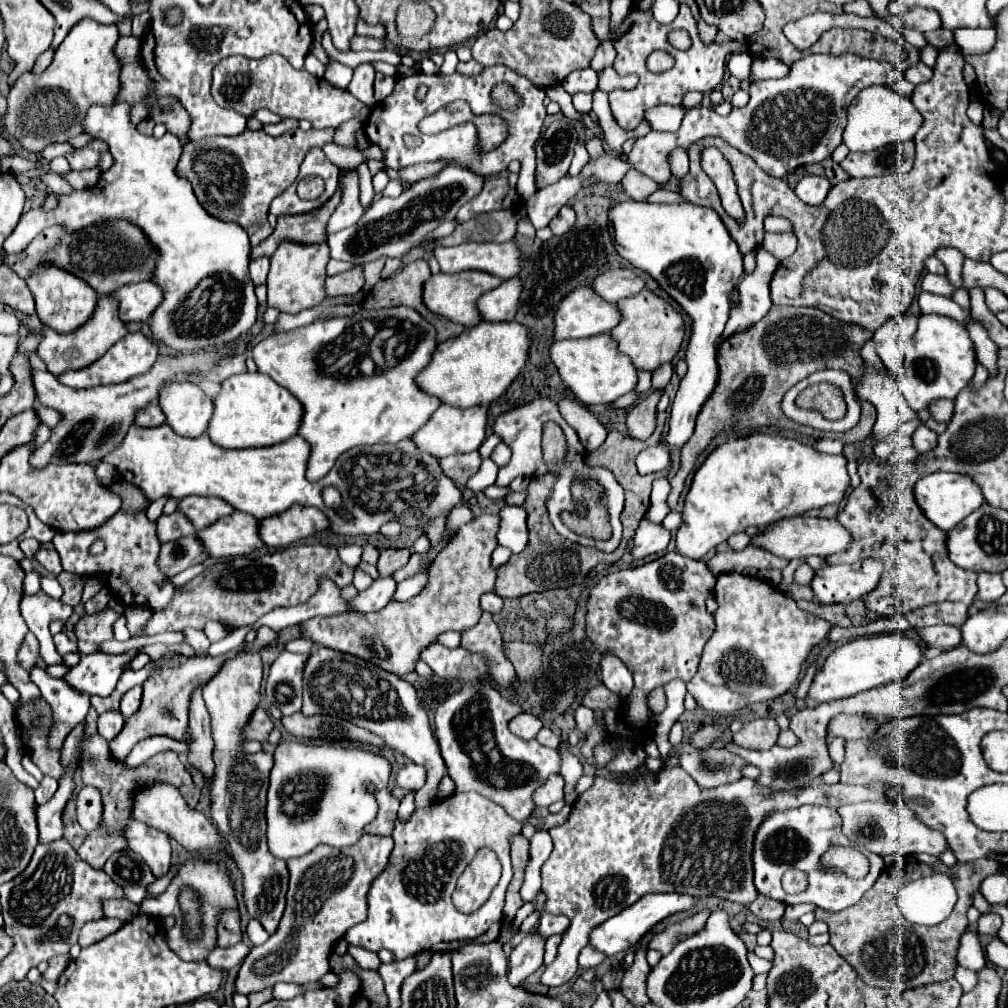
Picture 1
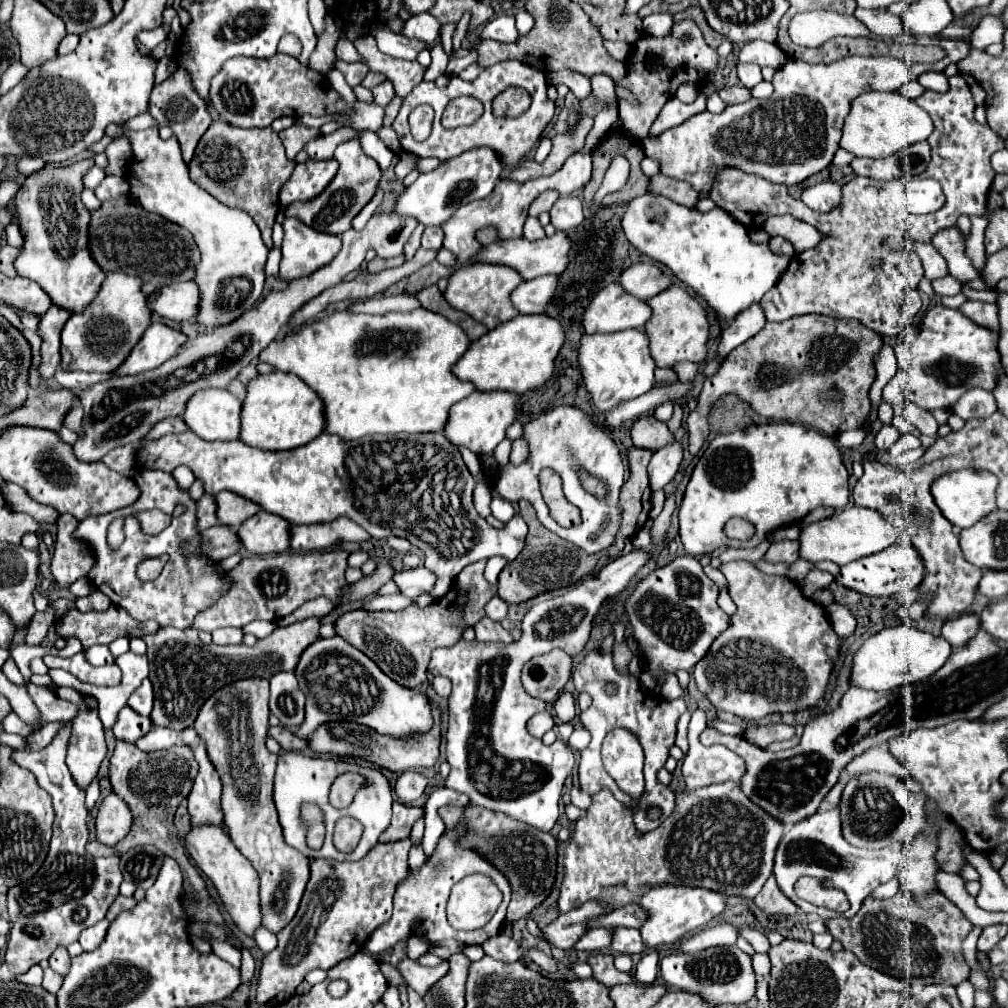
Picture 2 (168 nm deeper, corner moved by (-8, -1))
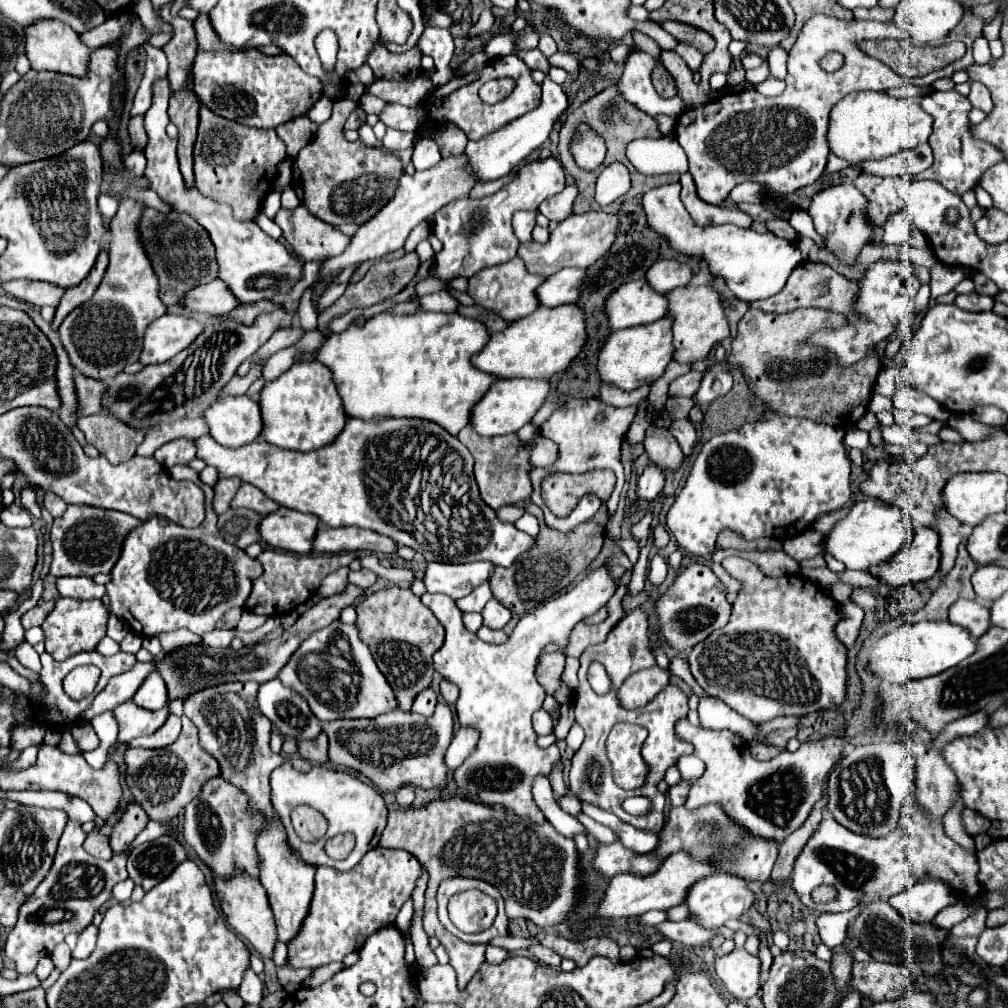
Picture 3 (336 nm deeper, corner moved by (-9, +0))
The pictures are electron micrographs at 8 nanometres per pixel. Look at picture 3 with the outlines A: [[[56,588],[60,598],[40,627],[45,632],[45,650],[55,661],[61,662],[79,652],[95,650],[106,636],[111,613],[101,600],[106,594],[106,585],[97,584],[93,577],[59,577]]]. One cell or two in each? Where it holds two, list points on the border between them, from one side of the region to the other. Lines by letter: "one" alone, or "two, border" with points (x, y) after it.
A: two, border (60, 597), (80, 599), (100, 599)

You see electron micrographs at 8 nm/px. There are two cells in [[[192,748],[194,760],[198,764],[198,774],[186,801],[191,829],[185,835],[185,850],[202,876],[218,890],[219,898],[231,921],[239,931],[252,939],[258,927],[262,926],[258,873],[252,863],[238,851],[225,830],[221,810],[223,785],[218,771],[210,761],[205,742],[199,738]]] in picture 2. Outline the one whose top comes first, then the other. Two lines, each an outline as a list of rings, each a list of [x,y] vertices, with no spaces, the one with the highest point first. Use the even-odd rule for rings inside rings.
[[[199,738],[192,748],[198,774],[186,801],[189,822],[191,826],[209,824],[225,828],[221,810],[223,785],[220,775],[210,761],[203,739]]]
[[[202,824],[191,826],[186,833],[185,850],[202,876],[214,884],[219,898],[231,921],[248,938],[254,938],[255,931],[262,926],[259,898],[259,877],[252,863],[238,851],[225,828],[218,825]]]

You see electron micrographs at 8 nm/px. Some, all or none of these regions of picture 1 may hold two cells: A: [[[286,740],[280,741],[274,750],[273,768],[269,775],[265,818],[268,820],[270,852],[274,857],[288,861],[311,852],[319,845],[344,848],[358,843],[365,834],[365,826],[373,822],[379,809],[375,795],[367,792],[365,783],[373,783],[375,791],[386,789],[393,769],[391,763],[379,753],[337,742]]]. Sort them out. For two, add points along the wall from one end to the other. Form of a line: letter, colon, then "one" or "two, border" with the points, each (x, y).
A: one

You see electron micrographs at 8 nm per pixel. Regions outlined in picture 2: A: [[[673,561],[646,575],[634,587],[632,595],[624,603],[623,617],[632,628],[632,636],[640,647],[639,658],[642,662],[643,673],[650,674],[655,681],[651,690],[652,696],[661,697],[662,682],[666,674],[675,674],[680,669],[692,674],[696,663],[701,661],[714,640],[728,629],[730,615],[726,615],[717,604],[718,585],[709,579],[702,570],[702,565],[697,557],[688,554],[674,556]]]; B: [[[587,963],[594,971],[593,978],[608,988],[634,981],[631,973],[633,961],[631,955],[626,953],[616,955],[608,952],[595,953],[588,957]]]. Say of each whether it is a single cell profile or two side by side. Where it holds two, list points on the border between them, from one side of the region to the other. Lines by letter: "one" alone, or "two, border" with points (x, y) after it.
A: one
B: two, border (613, 955), (613, 964), (619, 970), (630, 972)

